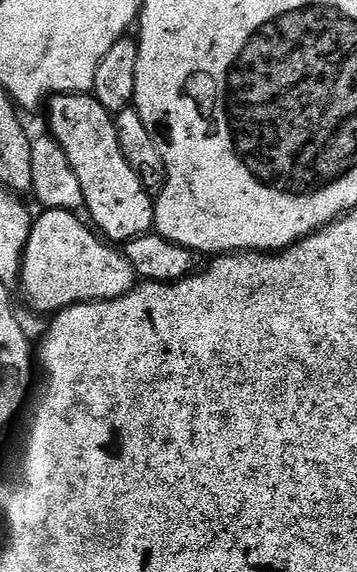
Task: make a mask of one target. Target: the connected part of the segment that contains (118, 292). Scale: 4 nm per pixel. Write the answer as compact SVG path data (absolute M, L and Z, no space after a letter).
M44 209L40 214L40 218L38 216L32 221L17 283L18 289L23 289L22 301L36 313L51 316L66 306L75 306L78 302L108 302L110 298L120 298L127 294L137 284L137 275L122 249L101 240L100 235L86 221L83 223L78 218L78 213Z

